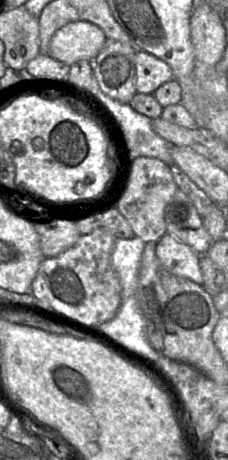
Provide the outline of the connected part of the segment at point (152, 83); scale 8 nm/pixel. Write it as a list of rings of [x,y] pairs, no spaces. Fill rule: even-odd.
[[[136,50],[135,89],[140,94],[153,94],[162,84],[173,79],[172,69],[155,56]]]

